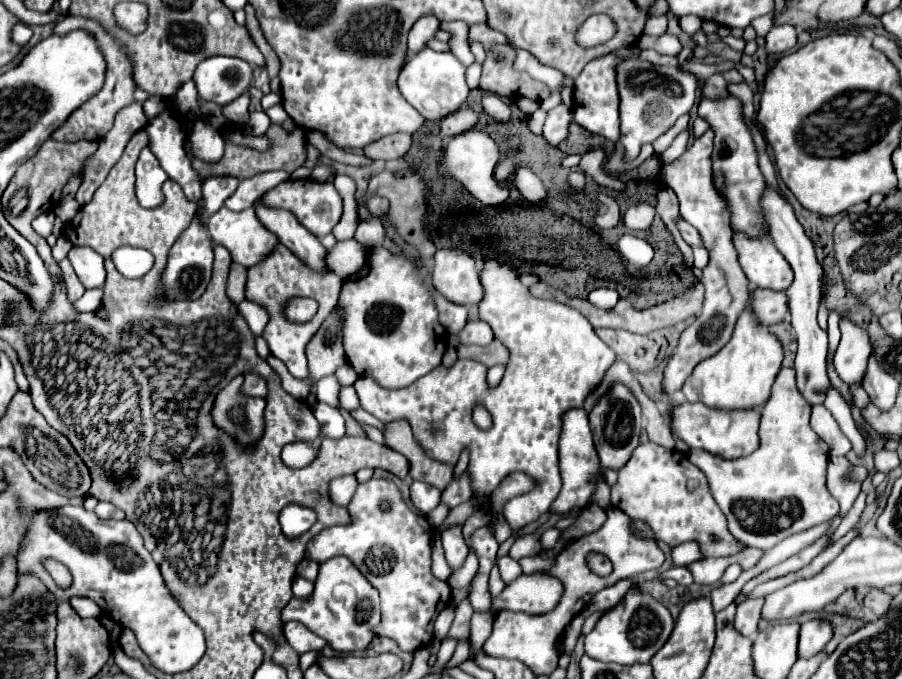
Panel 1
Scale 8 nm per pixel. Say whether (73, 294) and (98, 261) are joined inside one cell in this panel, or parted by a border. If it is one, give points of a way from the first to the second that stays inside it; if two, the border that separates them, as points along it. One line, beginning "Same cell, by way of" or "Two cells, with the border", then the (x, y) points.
Two cells, with the border (68, 257), (78, 278), (87, 289)

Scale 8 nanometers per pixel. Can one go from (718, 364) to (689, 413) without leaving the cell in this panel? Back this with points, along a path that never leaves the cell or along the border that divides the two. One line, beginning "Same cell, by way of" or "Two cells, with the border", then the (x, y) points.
Two cells, with the border (684, 401), (688, 401), (691, 403), (701, 402), (706, 406), (712, 408), (721, 408), (722, 410), (750, 409), (755, 407), (763, 407)

